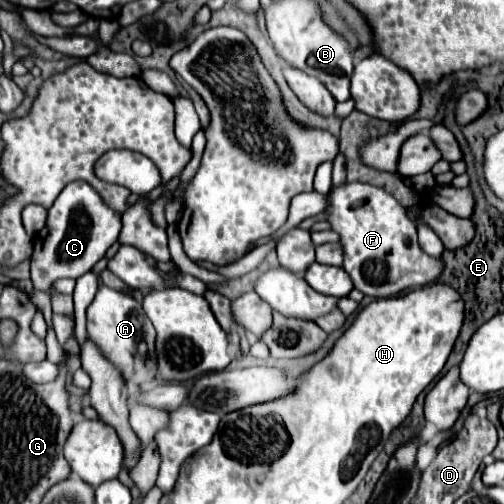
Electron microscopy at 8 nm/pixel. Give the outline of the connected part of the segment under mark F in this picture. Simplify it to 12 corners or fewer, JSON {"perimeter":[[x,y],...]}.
{"perimeter":[[333,186],[325,214],[365,296],[433,284],[441,256],[387,190]]}

